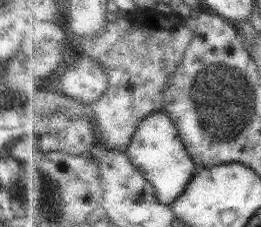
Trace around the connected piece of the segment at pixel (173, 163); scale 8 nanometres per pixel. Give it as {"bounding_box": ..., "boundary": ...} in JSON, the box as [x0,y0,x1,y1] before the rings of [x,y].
{"bounding_box":[126,111,197,205],"boundary":[[[167,111],[155,112],[141,125],[132,145],[126,151],[134,167],[155,185],[157,194],[164,204],[174,205],[189,190],[189,185],[197,175],[194,155],[183,140],[179,127]]]}

